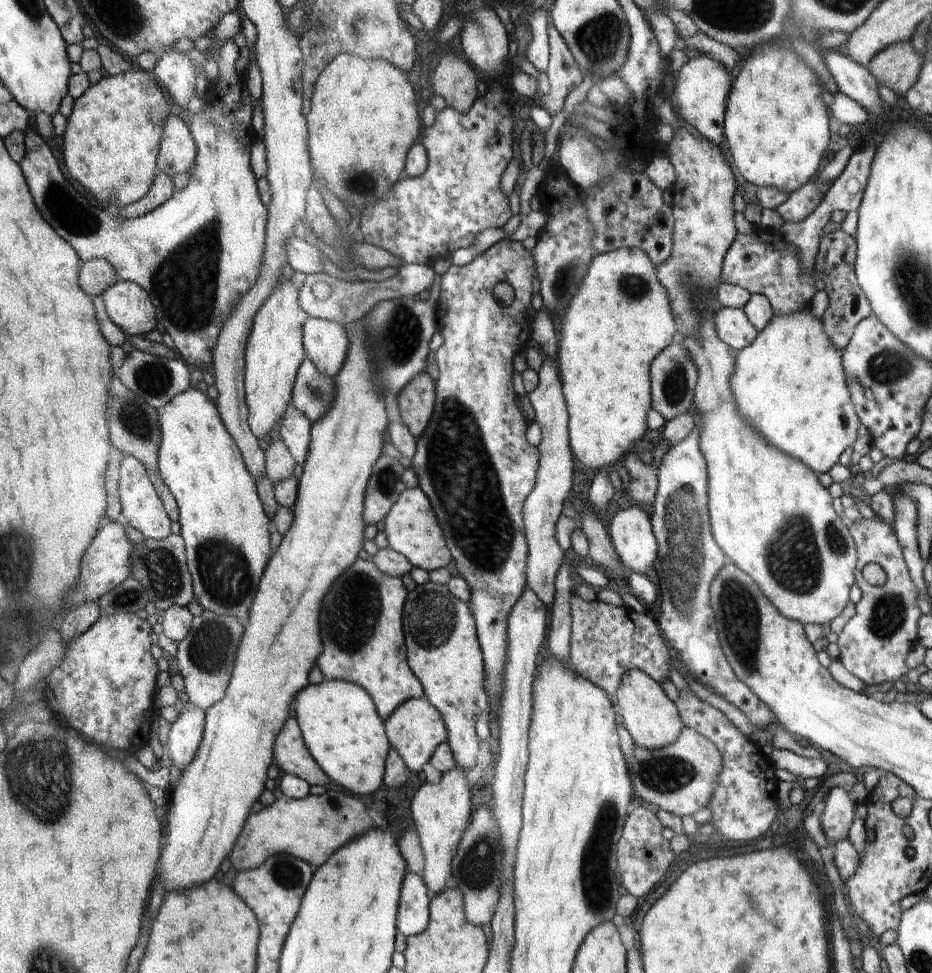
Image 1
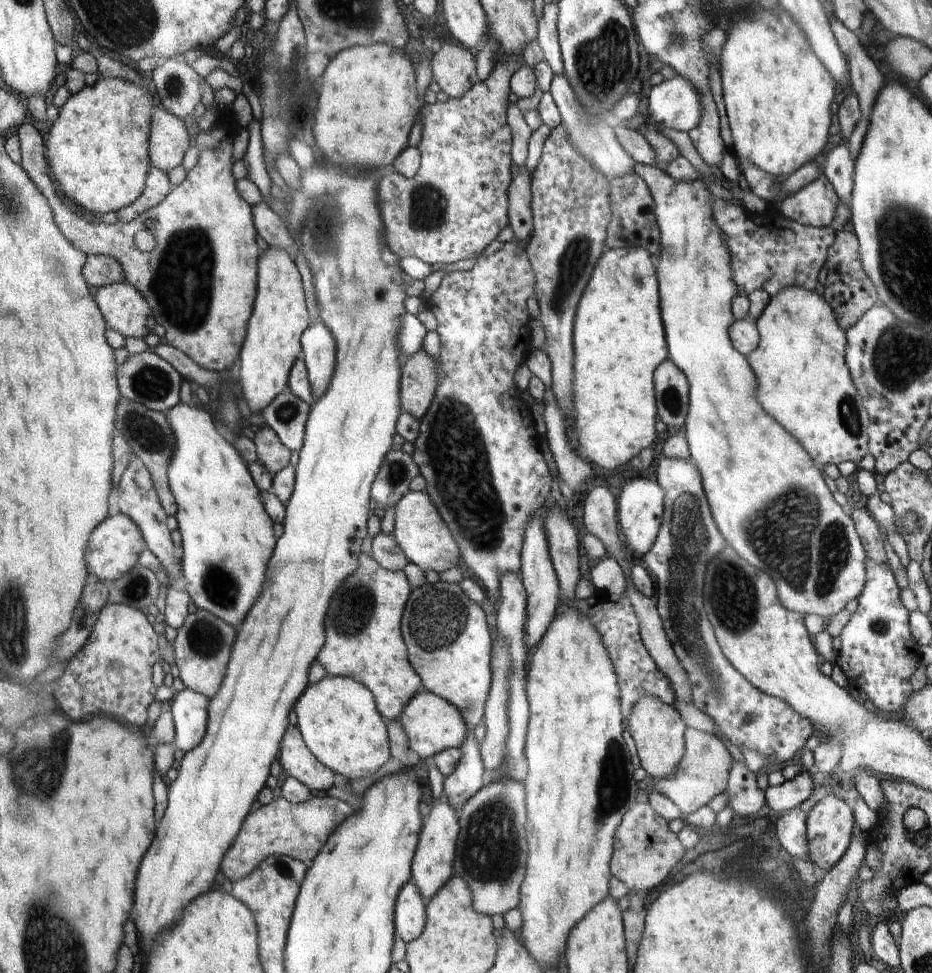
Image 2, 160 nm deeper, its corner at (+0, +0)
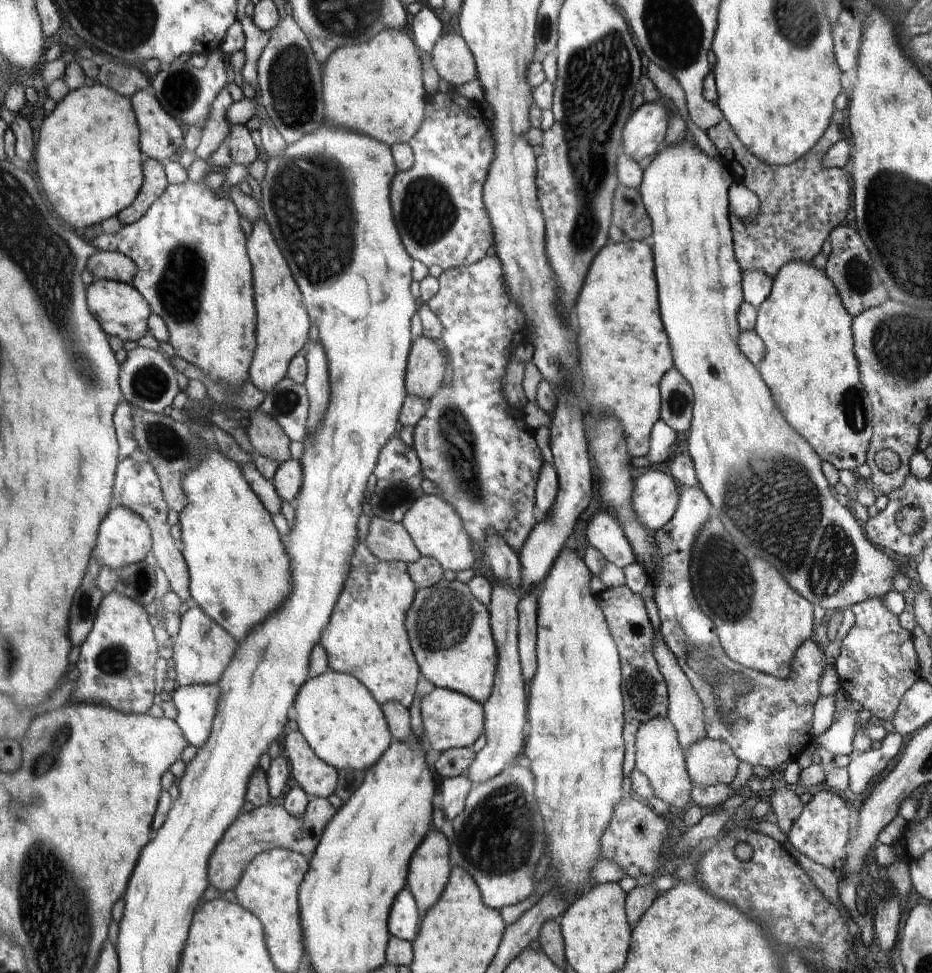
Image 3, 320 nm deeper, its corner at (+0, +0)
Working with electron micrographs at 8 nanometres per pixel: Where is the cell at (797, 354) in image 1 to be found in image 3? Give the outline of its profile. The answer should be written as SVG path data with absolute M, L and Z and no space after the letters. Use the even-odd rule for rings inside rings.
M798 259L791 260L791 262L784 266L777 276L773 278L770 300L766 300L766 304L762 304L762 308L757 308L757 319L754 331L764 341L766 348L765 358L762 360L762 363L756 367L760 370L761 376L765 379L765 383L769 385L769 388L772 390L775 402L778 400L778 408L781 409L781 412L786 412L786 420L792 424L792 428L797 429L797 431L809 441L812 447L822 457L822 460L827 460L838 470L846 468L856 472L858 466L864 464L864 460L866 460L866 450L868 450L868 444L870 444L873 435L873 408L869 393L862 384L859 362L853 347L853 318L854 316L844 308L840 295L832 280L828 278L826 271L817 268L810 261Z

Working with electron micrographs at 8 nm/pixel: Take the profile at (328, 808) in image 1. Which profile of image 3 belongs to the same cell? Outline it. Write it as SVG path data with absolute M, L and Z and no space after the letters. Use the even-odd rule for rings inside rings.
M309 795L308 800L306 812L301 818L292 816L282 805L268 804L250 807L246 814L238 816L238 820L234 820L230 830L222 836L209 860L210 884L222 893L235 890L250 862L271 848L292 849L302 852L303 855L316 850L324 837L322 832L325 832L325 828L332 822L337 810L326 797Z

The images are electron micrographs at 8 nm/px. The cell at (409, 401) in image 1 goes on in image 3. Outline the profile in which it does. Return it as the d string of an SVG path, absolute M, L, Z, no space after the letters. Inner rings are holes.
M420 335L414 340L413 350L410 351L406 375L408 395L429 400L443 384L446 364L446 356L438 341Z

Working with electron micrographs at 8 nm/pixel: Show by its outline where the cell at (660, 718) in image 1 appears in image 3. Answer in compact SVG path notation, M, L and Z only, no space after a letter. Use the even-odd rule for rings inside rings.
M652 719L642 725L636 736L636 763L635 768L647 776L654 797L666 802L669 808L684 808L690 802L692 779L687 766L684 766L680 738L677 729L666 719Z

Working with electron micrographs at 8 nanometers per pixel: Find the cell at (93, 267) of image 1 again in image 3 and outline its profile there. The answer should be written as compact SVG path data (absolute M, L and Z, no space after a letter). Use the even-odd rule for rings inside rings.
M98 250L89 259L88 269L95 279L118 281L131 284L136 276L136 263L122 253Z

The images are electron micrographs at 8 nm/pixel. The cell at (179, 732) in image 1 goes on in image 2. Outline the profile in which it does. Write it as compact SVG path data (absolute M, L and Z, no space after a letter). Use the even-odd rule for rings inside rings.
M185 687L174 694L170 703L176 730L174 748L192 751L204 742L204 732L207 732L208 697Z

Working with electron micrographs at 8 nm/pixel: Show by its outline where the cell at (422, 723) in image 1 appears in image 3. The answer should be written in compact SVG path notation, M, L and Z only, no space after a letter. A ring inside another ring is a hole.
M435 687L430 694L422 697L421 718L424 733L422 740L436 752L451 748L472 747L478 737L485 732L485 708L474 697L452 689Z

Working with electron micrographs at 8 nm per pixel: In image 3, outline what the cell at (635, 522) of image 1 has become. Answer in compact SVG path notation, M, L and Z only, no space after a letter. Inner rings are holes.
M642 470L633 493L633 507L639 521L651 531L666 526L680 504L678 482L672 474Z

